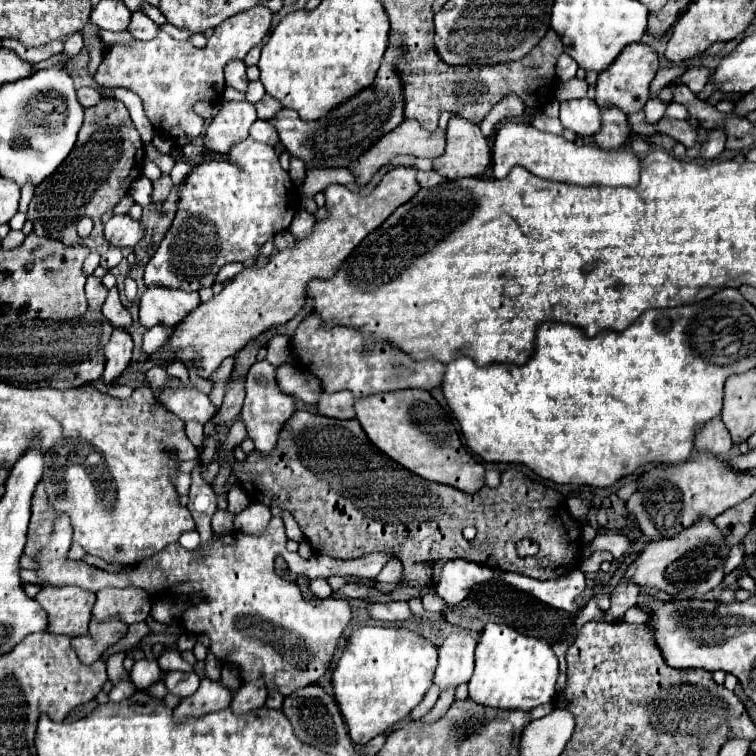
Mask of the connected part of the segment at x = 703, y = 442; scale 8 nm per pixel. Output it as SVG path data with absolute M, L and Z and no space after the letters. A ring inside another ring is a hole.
M715 416L705 426L699 426L695 434L695 450L709 450L719 456L727 454L731 446L733 446L731 434L727 432L727 428L723 428L721 416Z

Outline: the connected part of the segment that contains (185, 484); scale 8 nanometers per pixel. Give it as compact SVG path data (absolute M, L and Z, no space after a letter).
M177 472L173 476L173 483L175 485L176 491L179 495L186 495L189 493L191 486L191 475L190 473Z

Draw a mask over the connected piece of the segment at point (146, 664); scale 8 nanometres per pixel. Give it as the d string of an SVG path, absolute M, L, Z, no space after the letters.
M143 658L143 660L137 660L133 664L133 670L129 672L131 676L131 682L137 686L137 688L149 688L151 684L159 682L161 676L163 676L163 670L159 668L157 660L149 660L149 658Z

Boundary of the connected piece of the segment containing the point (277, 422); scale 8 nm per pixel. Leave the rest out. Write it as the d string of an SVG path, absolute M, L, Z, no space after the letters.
M267 360L263 362L255 362L251 368L249 368L249 374L247 374L247 382L245 382L245 388L247 388L247 396L245 396L245 404L243 404L243 410L241 410L241 420L245 422L247 426L247 436L253 438L255 442L255 448L259 452L271 452L271 448L275 448L275 442L277 442L277 434L281 430L281 426L291 418L291 414L295 412L295 402L291 396L285 396L277 384L275 384L275 366L271 366Z

